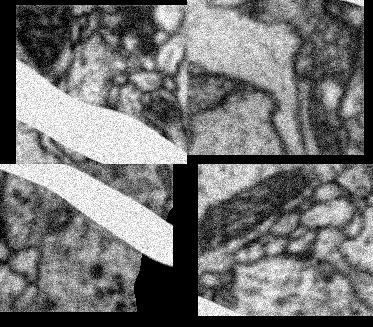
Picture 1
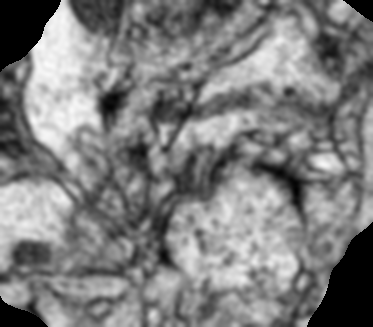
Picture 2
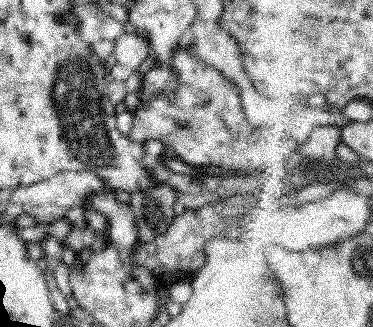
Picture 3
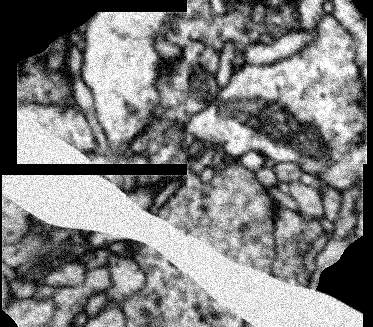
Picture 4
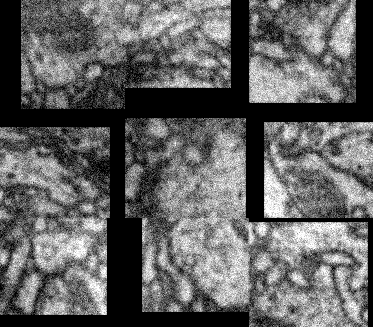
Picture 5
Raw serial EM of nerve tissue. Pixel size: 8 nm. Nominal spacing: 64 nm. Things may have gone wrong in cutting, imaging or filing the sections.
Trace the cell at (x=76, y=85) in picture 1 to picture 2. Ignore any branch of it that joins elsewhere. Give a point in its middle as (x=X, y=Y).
(x=118, y=62)

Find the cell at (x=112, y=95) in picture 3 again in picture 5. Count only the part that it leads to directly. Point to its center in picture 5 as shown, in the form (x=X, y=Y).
(x=189, y=55)

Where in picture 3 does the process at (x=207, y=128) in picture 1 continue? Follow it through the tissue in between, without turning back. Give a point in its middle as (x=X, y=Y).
(x=329, y=297)

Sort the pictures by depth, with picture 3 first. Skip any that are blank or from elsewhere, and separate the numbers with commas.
3, 1, 4, 2, 5

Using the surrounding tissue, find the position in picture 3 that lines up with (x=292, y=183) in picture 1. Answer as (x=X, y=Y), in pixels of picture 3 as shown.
(x=71, y=81)

